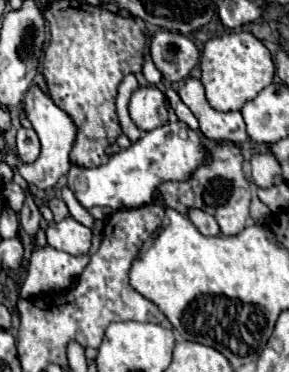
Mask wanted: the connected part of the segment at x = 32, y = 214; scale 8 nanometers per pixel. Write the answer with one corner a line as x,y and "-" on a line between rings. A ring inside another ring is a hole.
26,190
26,198
22,211
20,211
20,223
22,223
22,227
26,229
26,233
28,233
30,237
34,237
34,233
38,231
38,223
40,223
40,219
42,219
42,215
40,215
38,207
34,205
29,190

